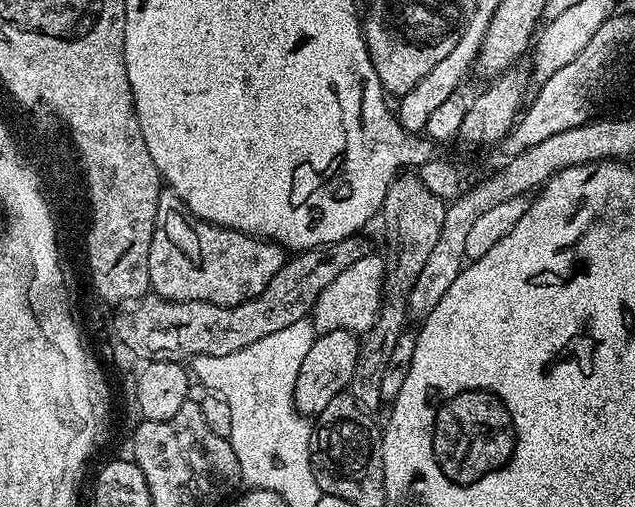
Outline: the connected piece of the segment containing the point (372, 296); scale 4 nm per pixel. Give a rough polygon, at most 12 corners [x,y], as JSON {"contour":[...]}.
{"contour":[[366,252],[318,296],[317,331],[362,336],[380,314],[386,264]]}

